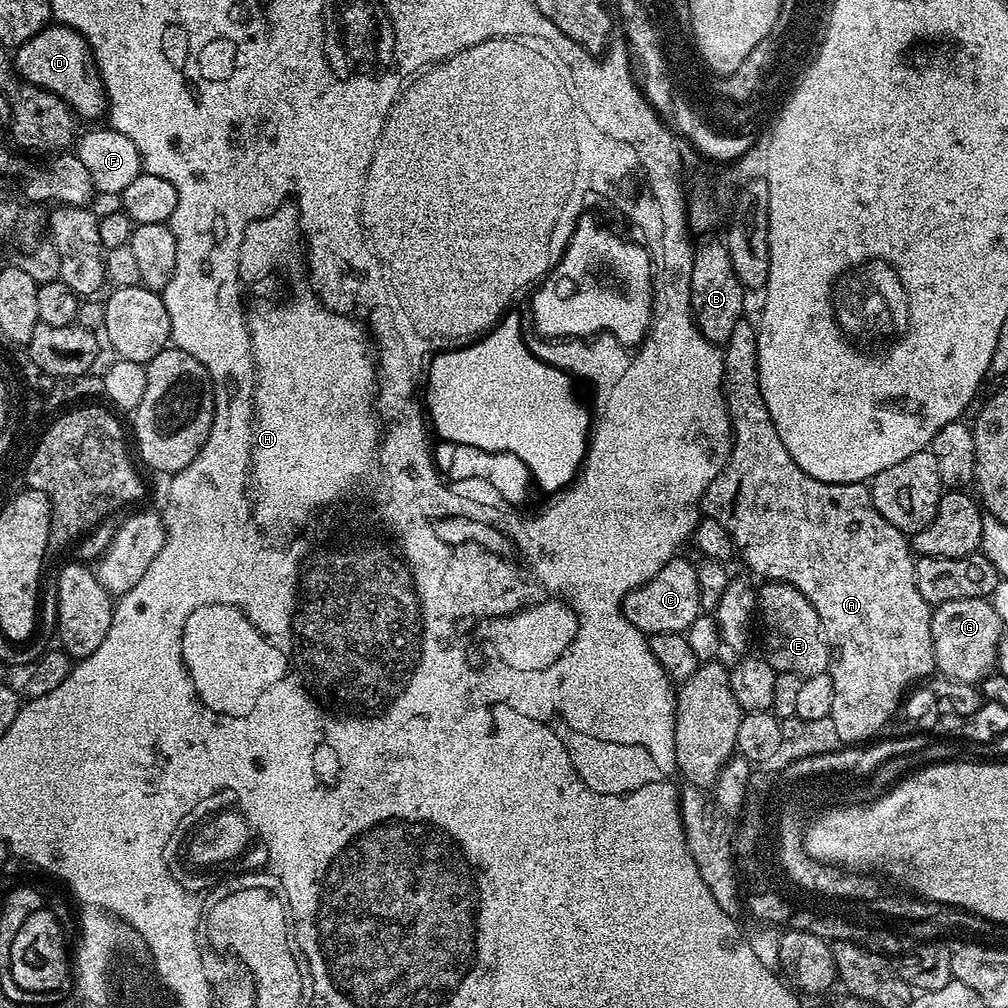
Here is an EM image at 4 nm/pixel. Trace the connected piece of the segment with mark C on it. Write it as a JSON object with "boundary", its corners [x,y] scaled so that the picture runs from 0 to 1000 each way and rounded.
{"boundary":[[[678,551],[667,553],[645,577],[622,587],[617,596],[619,612],[629,620],[634,627],[643,631],[649,629],[665,629],[666,627],[682,628],[685,617],[696,610],[694,594],[692,593],[691,561],[678,556]]]}

